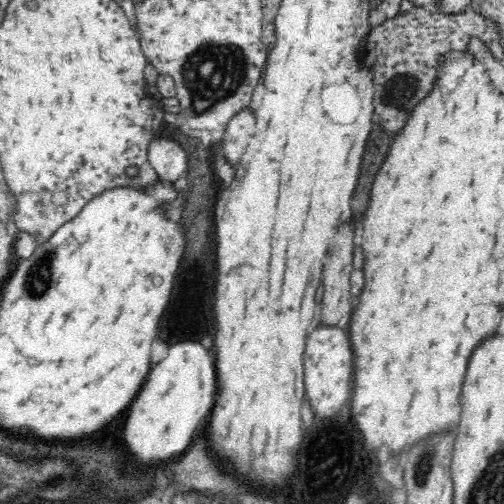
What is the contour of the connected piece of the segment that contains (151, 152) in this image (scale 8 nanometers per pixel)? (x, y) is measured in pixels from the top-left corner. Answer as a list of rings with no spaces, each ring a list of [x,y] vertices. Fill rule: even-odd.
[[[158,135],[149,142],[147,159],[157,176],[175,182],[188,170],[188,152],[177,139]]]

